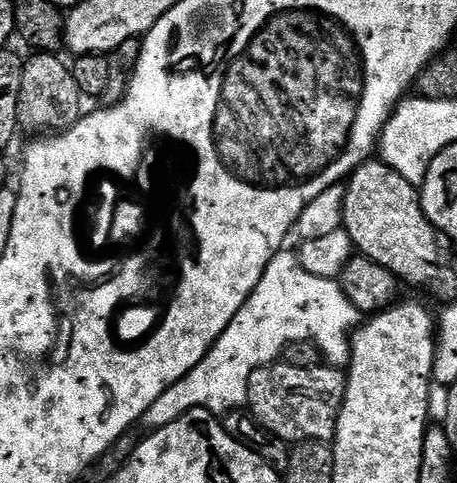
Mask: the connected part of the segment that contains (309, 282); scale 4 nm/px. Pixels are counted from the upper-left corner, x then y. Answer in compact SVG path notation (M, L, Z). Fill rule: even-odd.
M284 248L273 256L269 268L265 268L265 276L261 276L257 288L245 300L241 312L233 316L229 328L221 332L205 360L187 378L177 380L173 388L161 392L149 404L149 412L141 419L148 431L173 424L173 420L190 410L210 410L216 416L242 411L247 406L249 376L257 368L278 363L279 353L287 342L312 342L323 353L322 361L326 365L343 368L350 363L351 335L361 322L358 308L345 296L336 279L305 272L299 266L298 257L289 250Z

